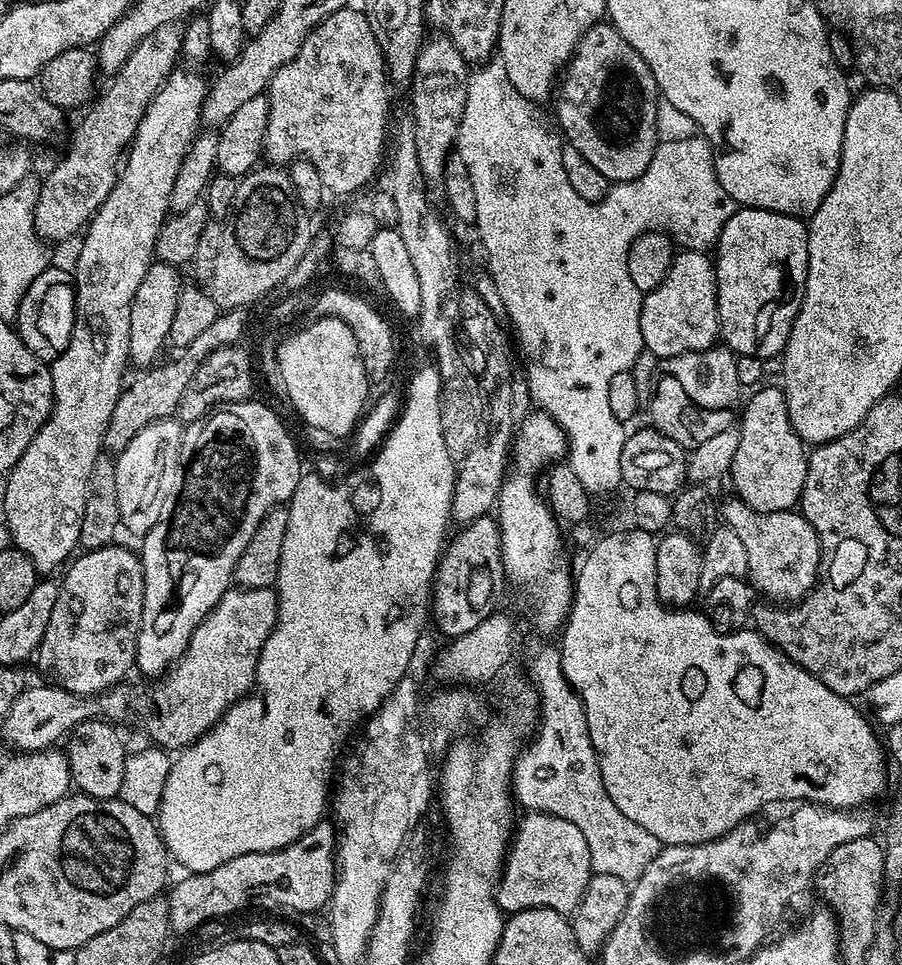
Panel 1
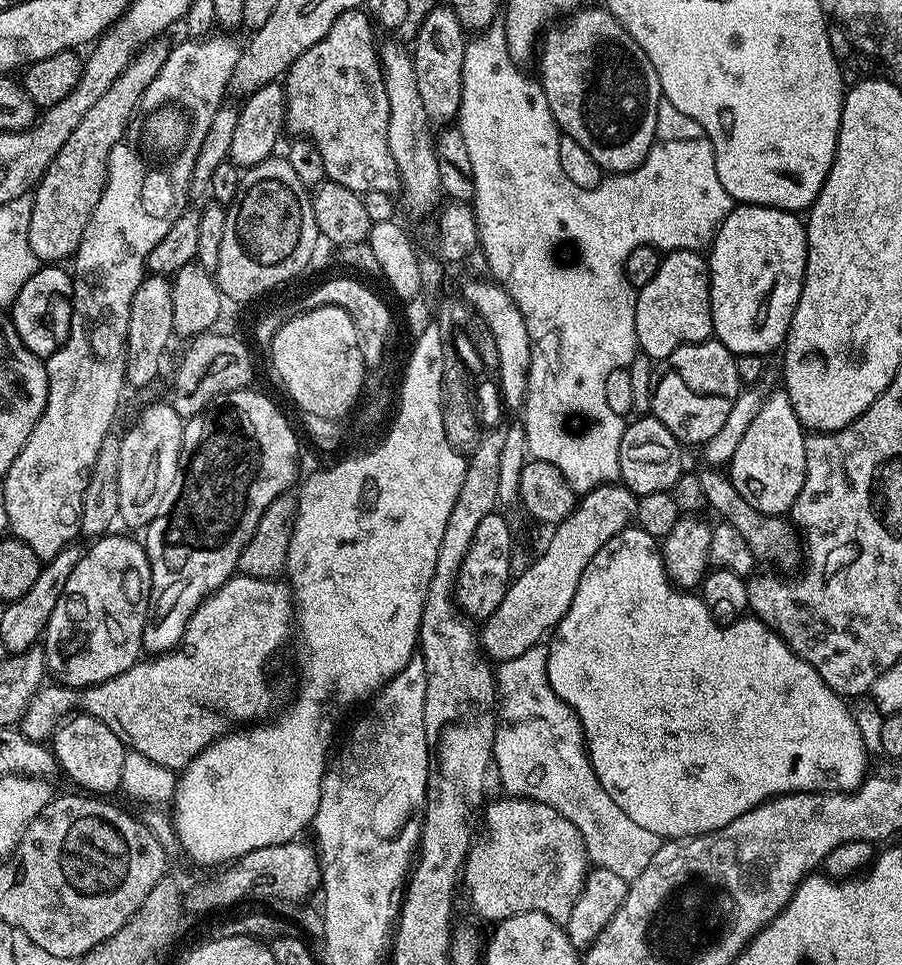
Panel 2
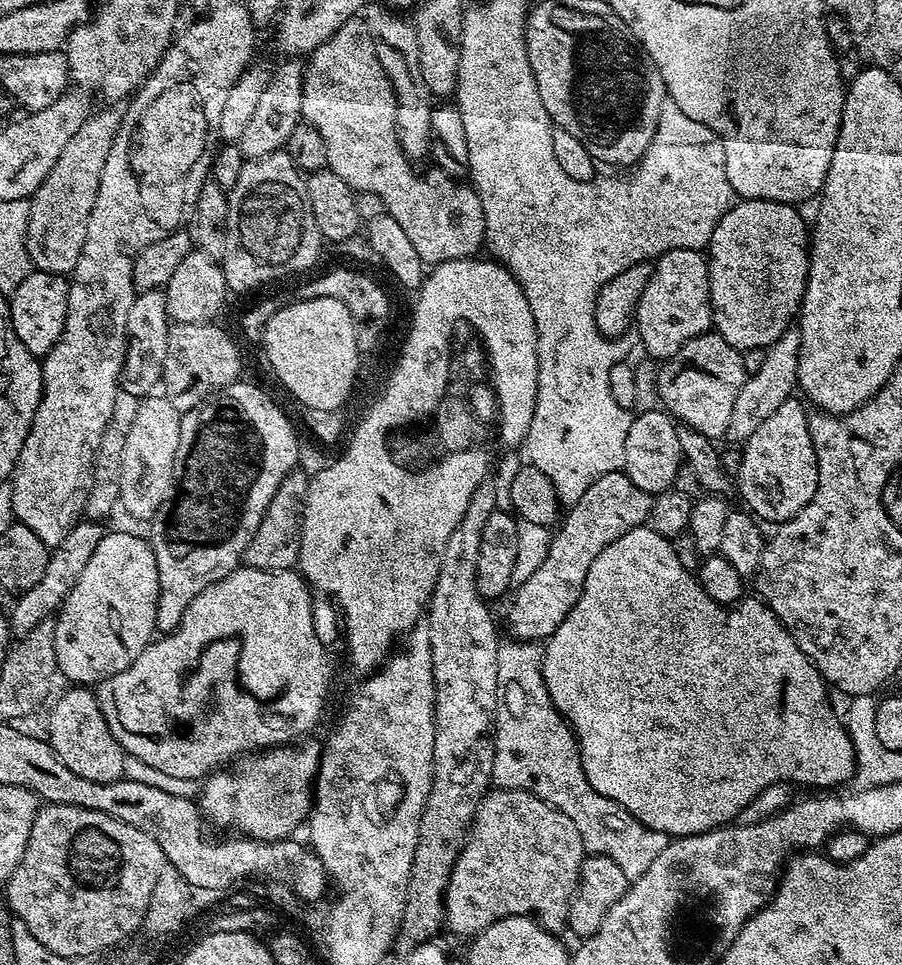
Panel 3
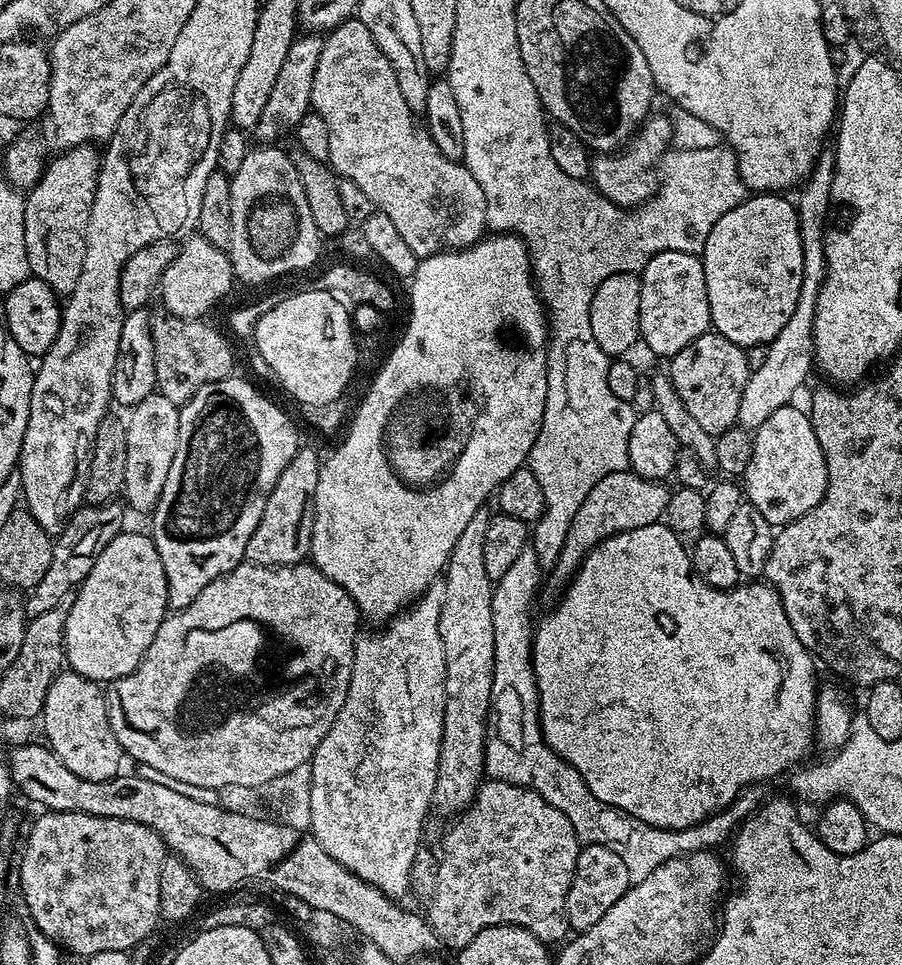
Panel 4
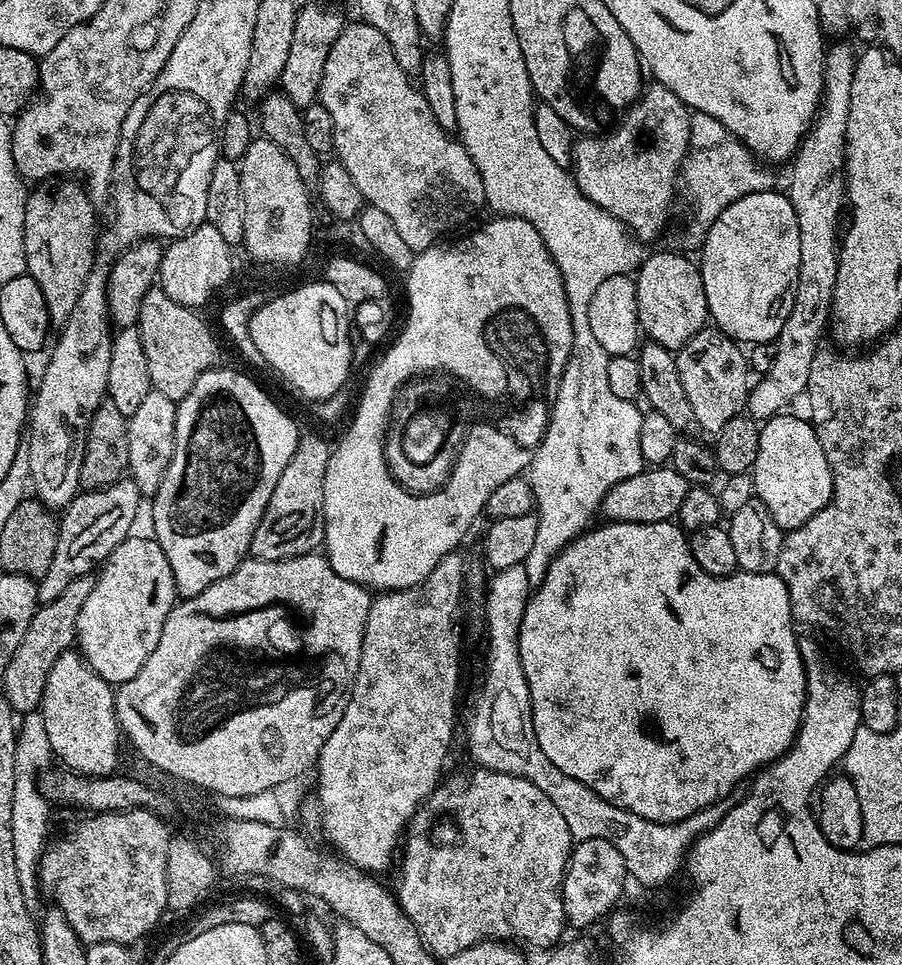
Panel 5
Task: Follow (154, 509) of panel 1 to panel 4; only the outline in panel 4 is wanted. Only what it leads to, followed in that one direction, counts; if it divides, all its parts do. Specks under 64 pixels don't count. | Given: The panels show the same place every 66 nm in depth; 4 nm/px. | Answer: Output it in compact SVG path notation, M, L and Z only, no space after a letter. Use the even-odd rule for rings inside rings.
M153 394L142 398L135 408L127 413L126 423L126 482L124 483L123 499L128 499L129 509L137 508L145 514L151 513L162 494L162 486L166 486L166 474L170 474L170 466L174 462L174 450L178 450L178 422L180 408L170 398Z

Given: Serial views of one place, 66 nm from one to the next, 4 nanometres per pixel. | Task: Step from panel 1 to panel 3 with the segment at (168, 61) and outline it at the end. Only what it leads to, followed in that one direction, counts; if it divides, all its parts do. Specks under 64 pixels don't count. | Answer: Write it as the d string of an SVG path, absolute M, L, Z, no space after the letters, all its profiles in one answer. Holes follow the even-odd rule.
M93 111L88 121L66 142L54 170L46 174L42 186L30 197L28 205L28 229L26 246L33 269L49 272L55 276L67 277L78 266L82 246L86 242L86 226L90 210L100 193L102 166L114 146L114 137L120 125L121 113Z

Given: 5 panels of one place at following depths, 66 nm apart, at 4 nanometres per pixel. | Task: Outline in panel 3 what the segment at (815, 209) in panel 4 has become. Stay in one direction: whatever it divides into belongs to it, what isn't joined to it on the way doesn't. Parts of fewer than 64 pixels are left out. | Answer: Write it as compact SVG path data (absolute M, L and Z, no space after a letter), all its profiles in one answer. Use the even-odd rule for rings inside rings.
M790 326L766 349L766 362L762 362L760 369L745 379L738 398L734 398L734 410L730 413L730 426L726 433L727 439L732 439L729 441L733 445L743 445L750 438L750 434L754 434L754 430L758 430L758 426L762 426L762 422L766 422L766 418L770 418L770 414L774 414L774 410L778 410L778 406L782 406L782 402L786 402L793 395L797 387L799 349L799 327Z

